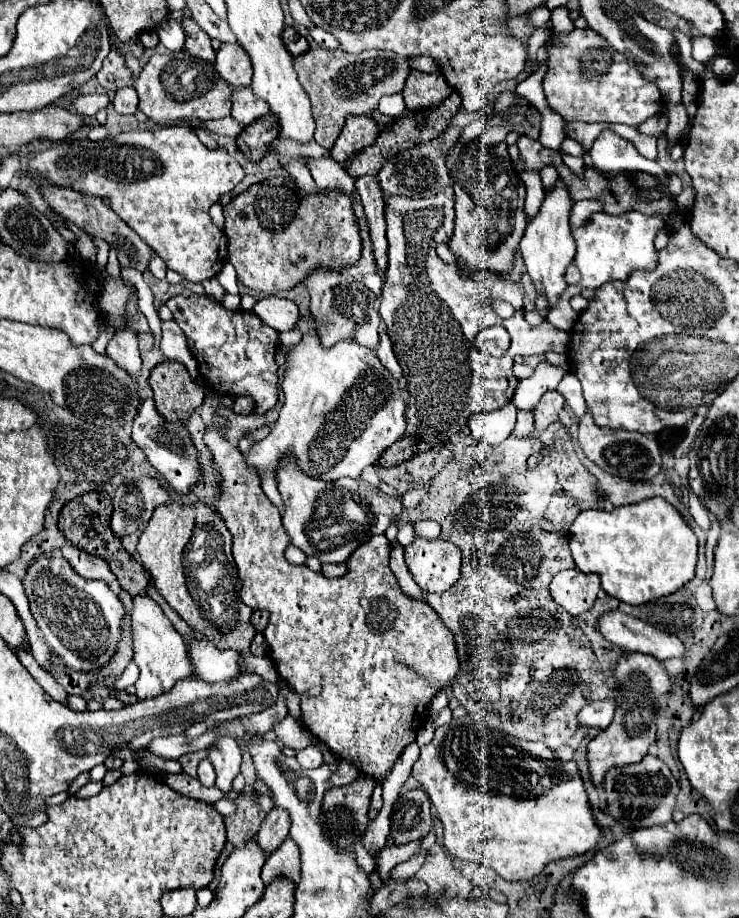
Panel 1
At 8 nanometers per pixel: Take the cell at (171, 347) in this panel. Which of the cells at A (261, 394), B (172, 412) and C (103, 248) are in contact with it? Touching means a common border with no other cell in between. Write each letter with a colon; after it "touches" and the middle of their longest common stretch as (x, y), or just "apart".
A: touches (188, 347)
B: touches (184, 366)
C: apart

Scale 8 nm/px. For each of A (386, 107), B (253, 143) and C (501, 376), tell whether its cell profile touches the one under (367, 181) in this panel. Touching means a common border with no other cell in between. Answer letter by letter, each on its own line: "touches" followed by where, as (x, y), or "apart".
A: apart
B: apart
C: touches (386, 237)

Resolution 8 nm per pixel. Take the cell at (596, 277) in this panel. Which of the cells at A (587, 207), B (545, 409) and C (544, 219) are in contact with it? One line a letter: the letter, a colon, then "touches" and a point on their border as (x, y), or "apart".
A: touches (587, 218)
B: apart
C: touches (574, 244)

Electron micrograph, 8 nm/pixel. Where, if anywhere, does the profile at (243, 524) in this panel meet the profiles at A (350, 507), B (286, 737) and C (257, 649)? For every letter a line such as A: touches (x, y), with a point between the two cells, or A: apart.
A: touches (362, 543)
B: touches (305, 729)
C: touches (267, 643)

